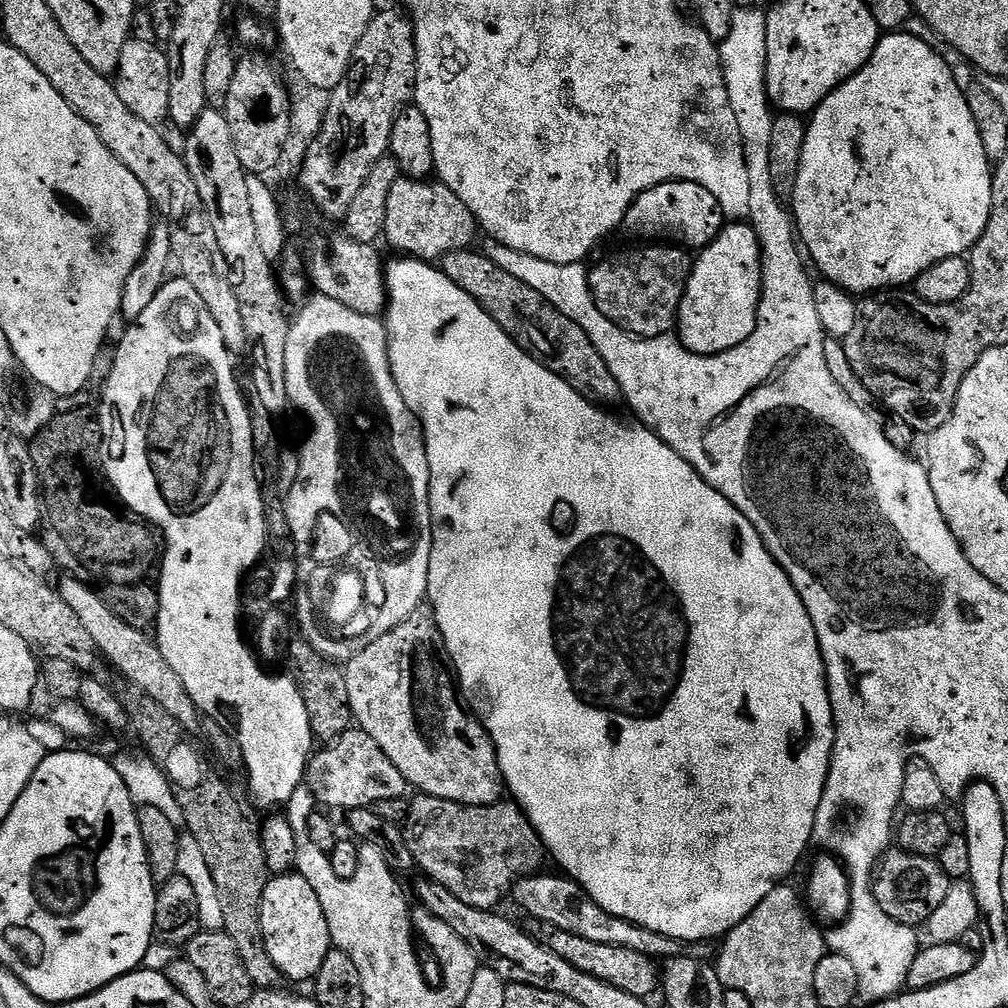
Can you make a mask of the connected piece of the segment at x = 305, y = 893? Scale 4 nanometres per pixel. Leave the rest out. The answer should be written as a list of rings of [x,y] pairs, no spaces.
[[[298,874],[273,875],[262,894],[260,925],[266,954],[270,954],[270,962],[274,962],[281,977],[285,981],[315,981],[322,958],[326,958],[333,942],[322,902],[318,902],[318,894],[314,894],[310,882]]]

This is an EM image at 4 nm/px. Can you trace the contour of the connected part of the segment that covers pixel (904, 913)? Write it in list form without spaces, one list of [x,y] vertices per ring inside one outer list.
[[[889,850],[884,853],[884,858],[878,865],[872,893],[874,898],[878,898],[878,906],[882,906],[882,910],[890,914],[890,918],[909,926],[924,926],[927,925],[930,914],[934,914],[938,906],[942,906],[946,890],[950,890],[952,883],[933,857]]]

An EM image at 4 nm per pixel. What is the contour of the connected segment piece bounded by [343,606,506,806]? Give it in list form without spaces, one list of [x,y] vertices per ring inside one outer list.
[[[421,606],[402,623],[383,634],[376,642],[370,643],[366,650],[347,661],[343,669],[348,680],[352,719],[398,766],[398,774],[417,793],[449,800],[461,806],[490,806],[501,803],[505,795],[504,776],[500,773],[500,763],[494,742],[484,725],[466,707],[448,653],[446,642],[436,625],[436,613],[431,607]]]

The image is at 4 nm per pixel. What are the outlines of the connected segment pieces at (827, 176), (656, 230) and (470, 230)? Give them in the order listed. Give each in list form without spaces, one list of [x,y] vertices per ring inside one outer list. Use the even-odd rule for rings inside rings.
[[[901,30],[881,35],[866,66],[862,66],[862,70],[858,70],[845,84],[832,91],[817,106],[815,112],[811,113],[807,121],[806,146],[802,146],[802,166],[798,170],[798,182],[790,198],[790,211],[794,217],[798,240],[807,259],[816,263],[816,268],[825,281],[834,283],[851,294],[875,294],[911,285],[926,269],[934,266],[934,262],[971,253],[990,222],[994,168],[986,158],[986,150],[982,150],[982,138],[978,134],[978,126],[974,126],[974,114],[970,114],[964,88],[956,81],[957,73],[947,59],[944,61],[926,41],[919,40],[916,36],[907,36],[908,34]]]
[[[677,178],[642,193],[624,215],[622,228],[637,236],[640,242],[667,242],[685,250],[703,250],[707,244],[714,242],[714,238],[718,238],[725,223],[726,217],[718,198],[710,194],[706,186]]]
[[[402,178],[390,190],[383,239],[401,257],[436,262],[451,252],[471,249],[476,232],[478,236],[476,219],[466,210],[466,202],[445,184],[433,184]]]

